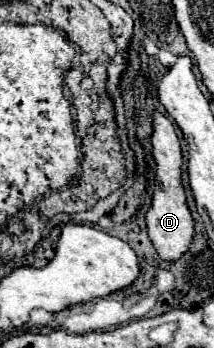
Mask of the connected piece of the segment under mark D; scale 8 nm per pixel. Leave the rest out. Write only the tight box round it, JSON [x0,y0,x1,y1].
[146,112,194,262]

